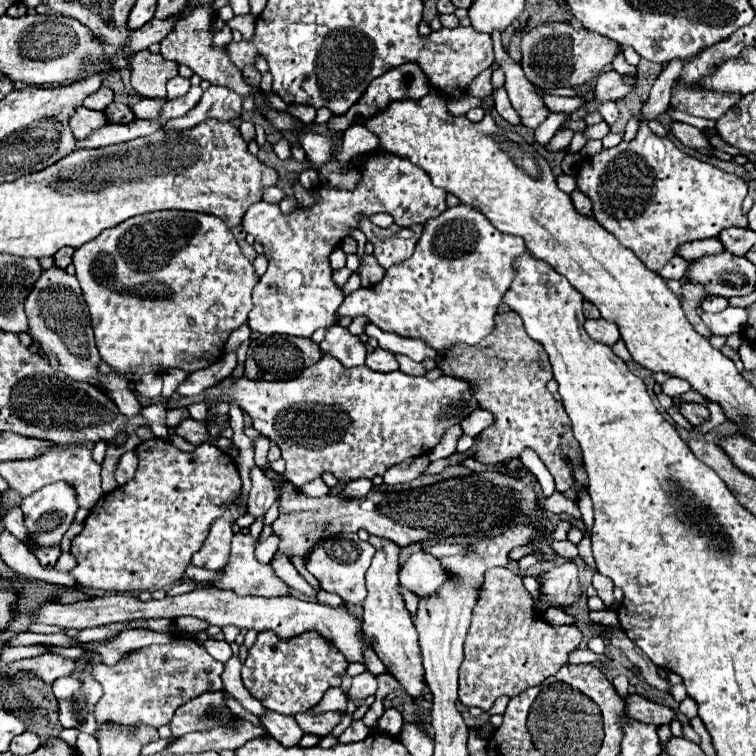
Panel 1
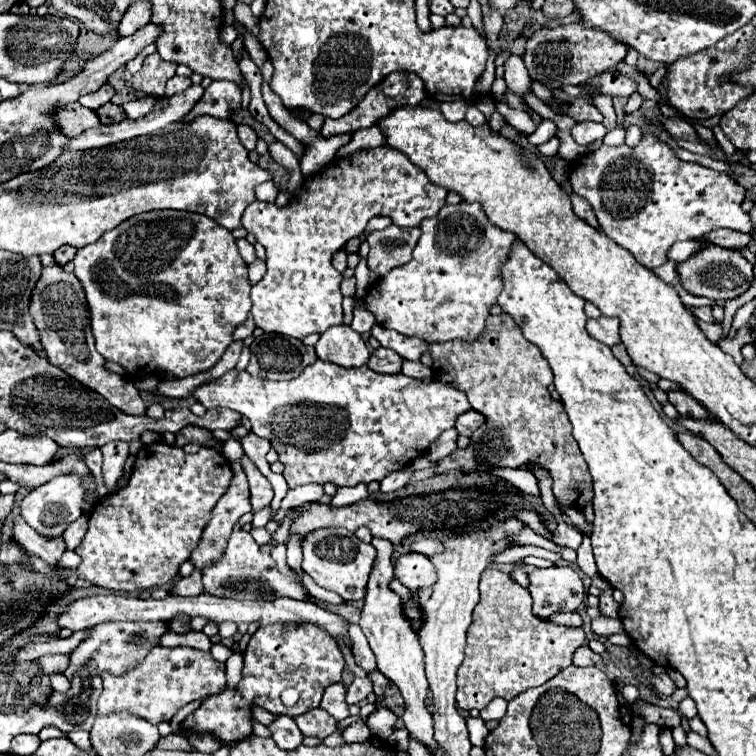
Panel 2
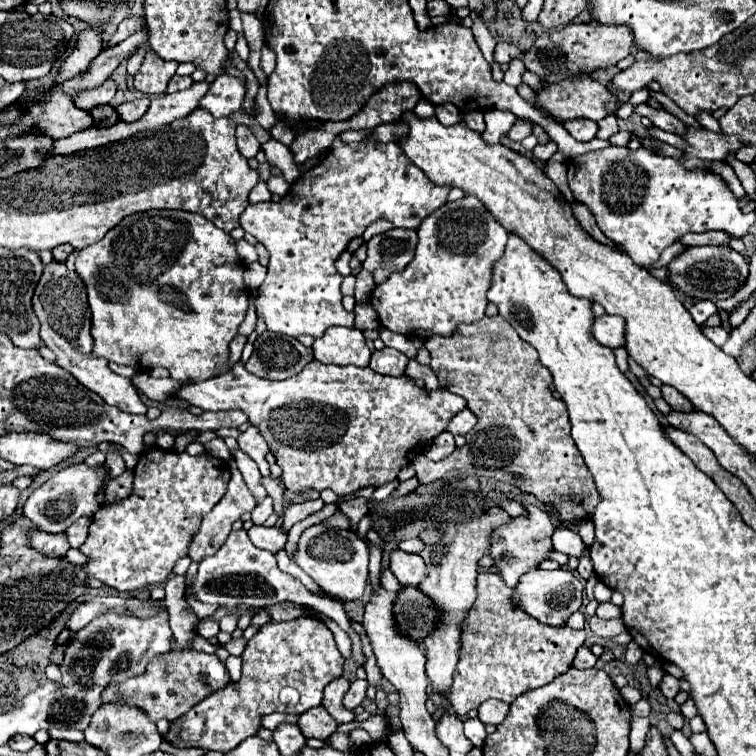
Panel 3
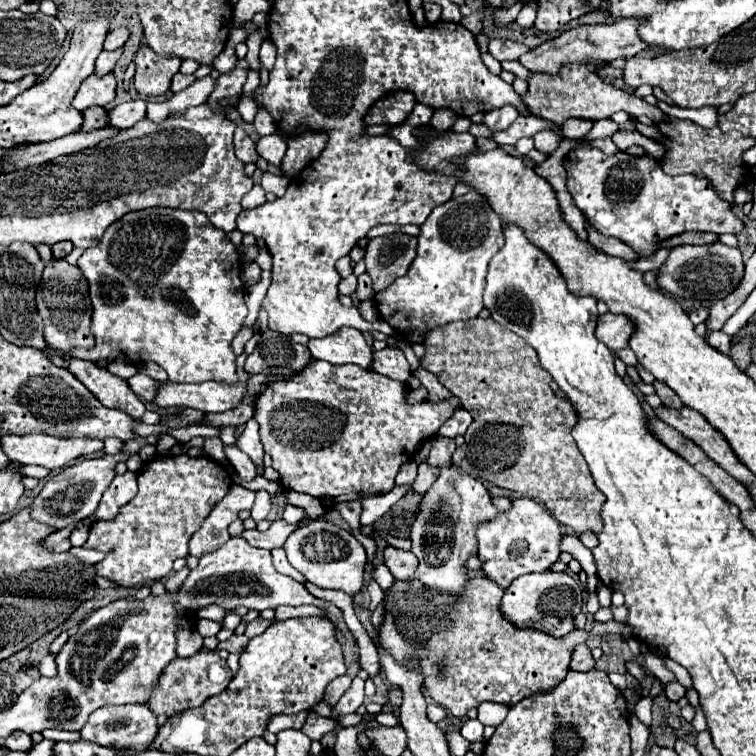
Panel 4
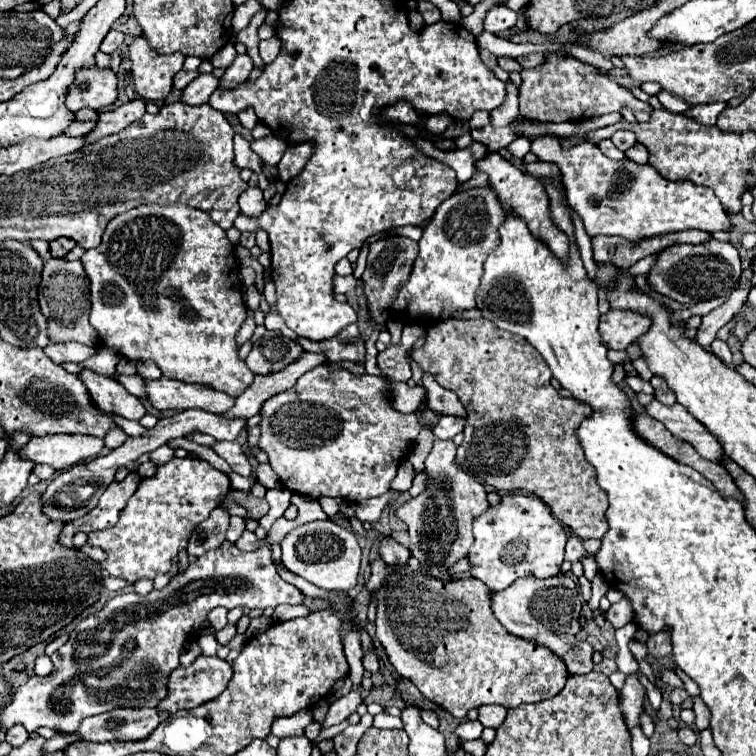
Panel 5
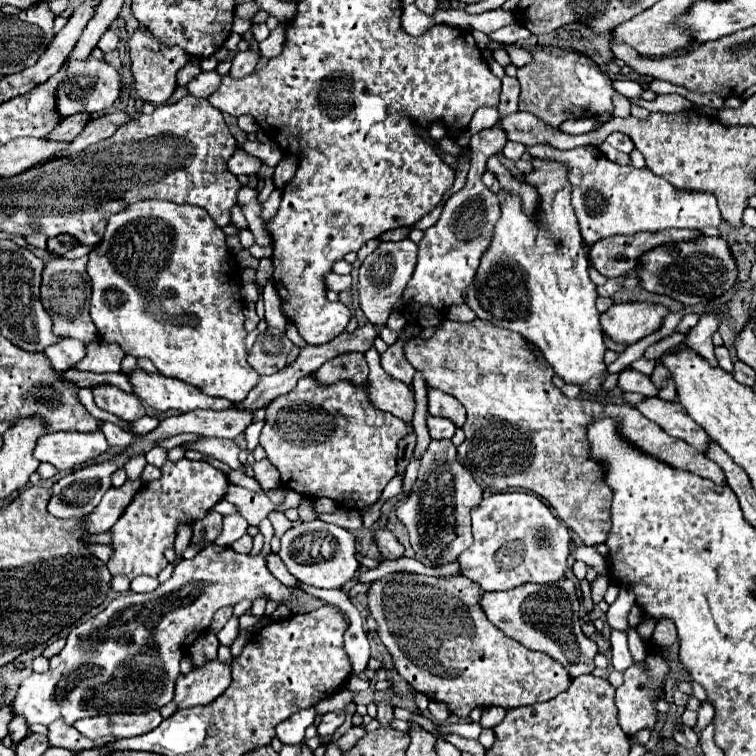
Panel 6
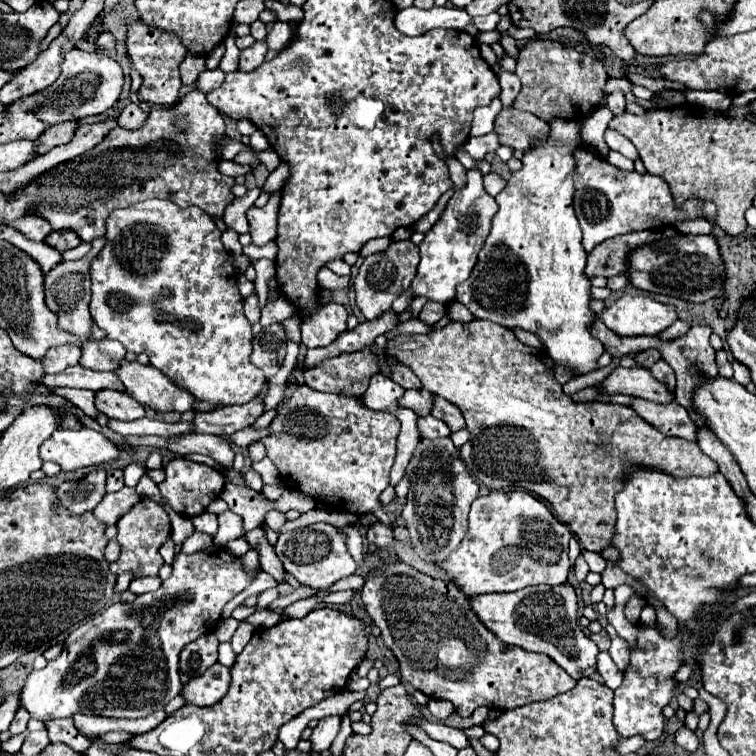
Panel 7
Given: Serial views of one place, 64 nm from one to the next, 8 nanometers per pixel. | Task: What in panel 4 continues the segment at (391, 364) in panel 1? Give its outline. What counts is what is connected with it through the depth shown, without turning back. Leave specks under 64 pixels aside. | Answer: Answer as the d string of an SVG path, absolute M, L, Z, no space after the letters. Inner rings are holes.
M386 346L380 352L374 352L372 368L378 374L384 374L384 376L388 376L392 380L400 380L400 382L406 382L412 376L410 364L408 364L408 360L402 354L402 350L390 348L390 346Z

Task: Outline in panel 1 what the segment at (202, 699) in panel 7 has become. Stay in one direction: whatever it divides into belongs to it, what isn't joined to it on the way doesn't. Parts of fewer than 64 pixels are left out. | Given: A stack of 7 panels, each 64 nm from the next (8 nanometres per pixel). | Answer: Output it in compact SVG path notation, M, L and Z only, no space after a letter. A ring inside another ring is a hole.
M174 640L166 646L148 646L130 652L128 658L114 666L92 666L84 660L78 662L82 672L90 672L104 688L104 696L96 704L96 722L112 720L118 724L144 722L154 728L168 724L182 704L200 696L202 692L222 692L224 664L214 660L204 646L190 640Z

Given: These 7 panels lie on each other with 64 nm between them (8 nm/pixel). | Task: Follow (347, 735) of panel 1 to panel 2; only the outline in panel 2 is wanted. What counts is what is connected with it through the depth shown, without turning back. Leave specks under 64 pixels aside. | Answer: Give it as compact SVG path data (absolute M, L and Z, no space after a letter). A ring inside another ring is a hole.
M358 720L358 722L350 724L342 734L344 734L344 740L348 744L360 744L360 742L368 742L370 740L370 730L364 724L364 720Z

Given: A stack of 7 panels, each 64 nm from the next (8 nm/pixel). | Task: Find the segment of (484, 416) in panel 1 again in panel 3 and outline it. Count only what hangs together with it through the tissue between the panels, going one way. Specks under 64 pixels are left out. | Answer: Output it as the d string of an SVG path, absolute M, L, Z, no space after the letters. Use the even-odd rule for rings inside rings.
M464 408L462 412L458 412L458 414L450 420L446 432L452 432L454 436L456 436L456 434L462 434L462 436L464 436L464 434L476 424L476 420L478 420L478 418L476 418L468 408Z

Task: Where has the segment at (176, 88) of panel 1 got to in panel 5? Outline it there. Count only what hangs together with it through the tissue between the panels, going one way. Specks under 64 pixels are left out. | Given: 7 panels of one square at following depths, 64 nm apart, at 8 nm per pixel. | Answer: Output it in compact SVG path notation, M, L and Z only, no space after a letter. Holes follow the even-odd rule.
M180 70L176 76L174 76L174 88L186 88L196 76L198 76L200 72L198 70L194 70L194 72L186 72L186 70Z

